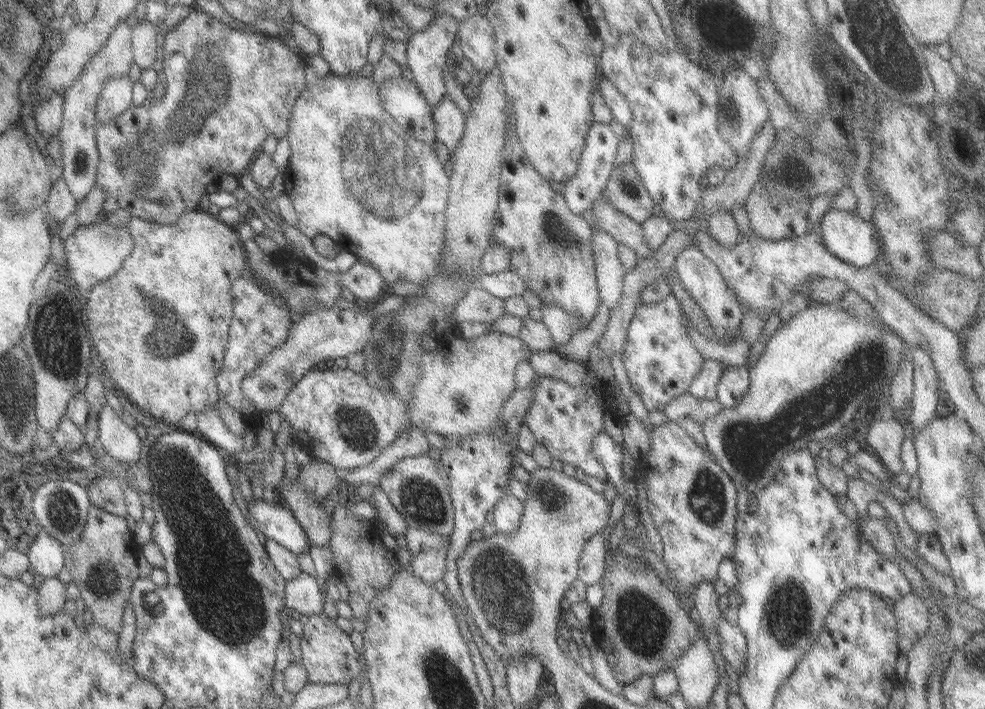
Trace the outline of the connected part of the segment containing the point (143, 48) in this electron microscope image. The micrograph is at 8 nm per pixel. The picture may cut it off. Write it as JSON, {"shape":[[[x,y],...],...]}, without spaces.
{"shape":[[[145,20],[131,26],[130,49],[133,64],[151,67],[159,50],[160,37],[153,30],[154,25]]]}

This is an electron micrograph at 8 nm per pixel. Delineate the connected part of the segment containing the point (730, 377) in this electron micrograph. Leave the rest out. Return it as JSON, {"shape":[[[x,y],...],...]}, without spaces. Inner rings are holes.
{"shape":[[[744,366],[726,367],[717,381],[714,400],[721,402],[723,409],[735,406],[747,394],[748,385],[748,370]]]}

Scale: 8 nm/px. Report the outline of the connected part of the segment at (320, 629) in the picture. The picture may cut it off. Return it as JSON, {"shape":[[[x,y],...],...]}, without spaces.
{"shape":[[[323,612],[315,616],[298,616],[297,620],[302,626],[299,663],[307,673],[307,681],[347,685],[359,676],[358,653],[353,649],[347,633],[341,631],[334,620],[329,620]]]}

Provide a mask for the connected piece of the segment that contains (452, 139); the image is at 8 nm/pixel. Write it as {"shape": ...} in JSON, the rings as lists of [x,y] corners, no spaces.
{"shape":[[[447,95],[433,107],[431,115],[435,143],[439,142],[451,153],[461,139],[465,116]]]}

